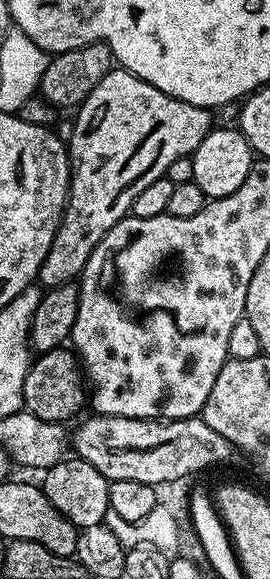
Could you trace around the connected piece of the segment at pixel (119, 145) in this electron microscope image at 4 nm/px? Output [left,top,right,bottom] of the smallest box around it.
[37,66,214,289]

